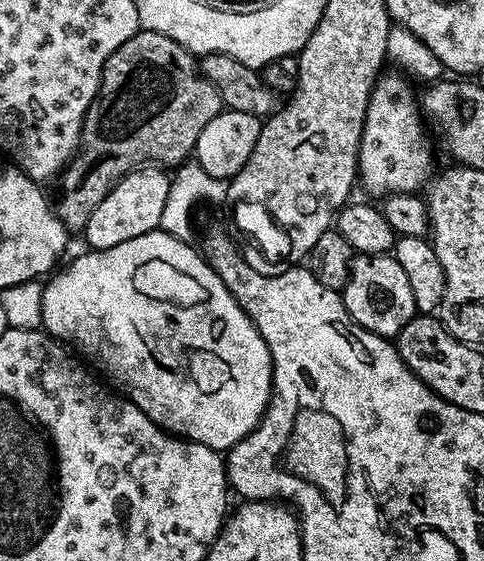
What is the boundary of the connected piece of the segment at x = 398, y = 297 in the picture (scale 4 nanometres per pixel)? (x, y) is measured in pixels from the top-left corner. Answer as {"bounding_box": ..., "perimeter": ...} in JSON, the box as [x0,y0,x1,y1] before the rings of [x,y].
{"bounding_box":[341,253,415,339],"perimeter":[[[361,253],[351,258],[351,274],[347,285],[341,291],[347,314],[362,329],[376,333],[379,337],[393,339],[415,316],[413,291],[409,288],[409,279],[401,263],[393,255],[386,253]]]}

